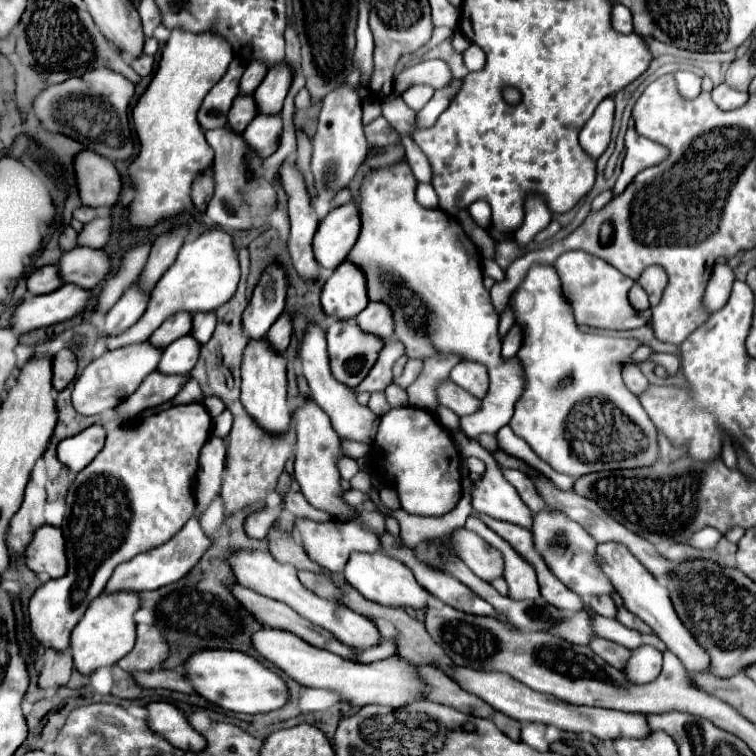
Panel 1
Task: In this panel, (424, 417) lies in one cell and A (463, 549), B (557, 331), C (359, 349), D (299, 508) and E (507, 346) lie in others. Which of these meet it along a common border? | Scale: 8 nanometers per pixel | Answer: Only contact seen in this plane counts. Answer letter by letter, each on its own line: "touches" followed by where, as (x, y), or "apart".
A: apart
B: apart
C: apart
D: apart
E: apart

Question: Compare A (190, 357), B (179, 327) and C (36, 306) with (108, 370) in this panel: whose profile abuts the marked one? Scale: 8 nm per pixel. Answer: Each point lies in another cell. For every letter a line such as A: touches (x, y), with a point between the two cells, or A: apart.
A: touches (159, 359)
B: touches (153, 345)
C: apart

